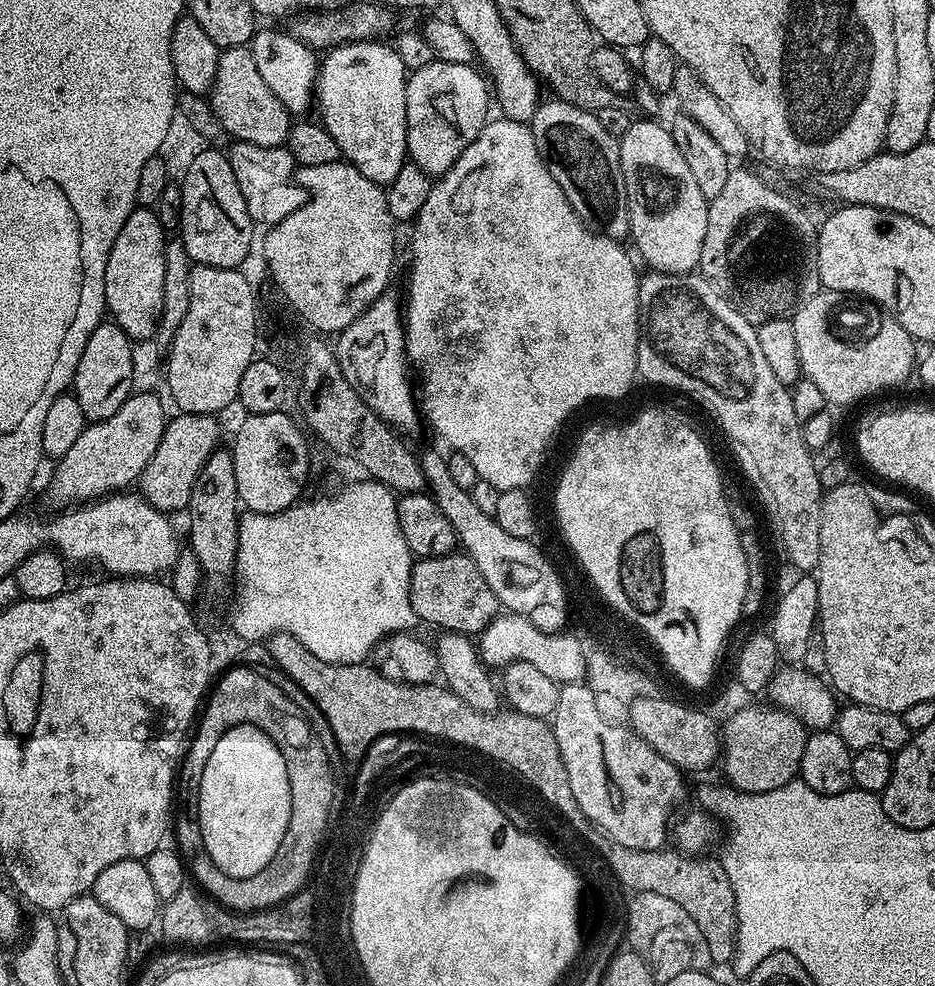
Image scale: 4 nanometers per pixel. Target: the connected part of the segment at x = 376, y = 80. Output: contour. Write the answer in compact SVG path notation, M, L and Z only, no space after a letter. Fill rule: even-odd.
M357 40L351 44L338 44L335 48L331 49L327 53L328 56L319 61L318 64L318 75L316 78L316 87L314 89L314 100L315 103L318 105L320 104L320 116L319 119L322 121L322 125L324 128L332 135L336 140L337 144L340 147L340 155L343 157L345 161L349 164L353 164L354 167L356 167L358 170L362 170L362 174L366 174L366 178L370 178L370 182L374 182L375 184L379 184L381 186L387 186L390 185L392 182L394 182L394 178L398 177L398 172L402 170L404 164L408 160L408 123L406 122L406 86L408 85L407 79L406 79L406 69L404 66L404 63L402 62L402 58L398 58L398 54L396 53L395 47L391 43L388 44L380 44L384 42L377 42L376 40Z

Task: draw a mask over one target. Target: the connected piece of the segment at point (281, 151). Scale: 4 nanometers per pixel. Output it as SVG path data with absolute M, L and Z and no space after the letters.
M241 140L231 145L226 155L230 166L234 166L234 178L238 178L238 190L242 190L242 198L246 198L246 210L250 210L250 218L257 225L271 226L282 222L294 210L298 210L308 200L308 193L302 185L296 183L295 157L287 147L271 148L270 146L254 146Z

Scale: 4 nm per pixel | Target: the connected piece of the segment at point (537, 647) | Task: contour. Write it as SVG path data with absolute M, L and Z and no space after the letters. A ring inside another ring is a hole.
M500 614L484 632L479 633L478 651L489 669L502 670L514 662L530 662L530 666L542 670L542 674L556 684L574 684L585 679L586 658L583 657L581 637L567 636L566 633L564 630L543 632L524 616Z

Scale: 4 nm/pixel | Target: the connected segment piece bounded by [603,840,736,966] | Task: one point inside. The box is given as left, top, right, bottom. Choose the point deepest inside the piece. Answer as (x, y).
(703, 890)

